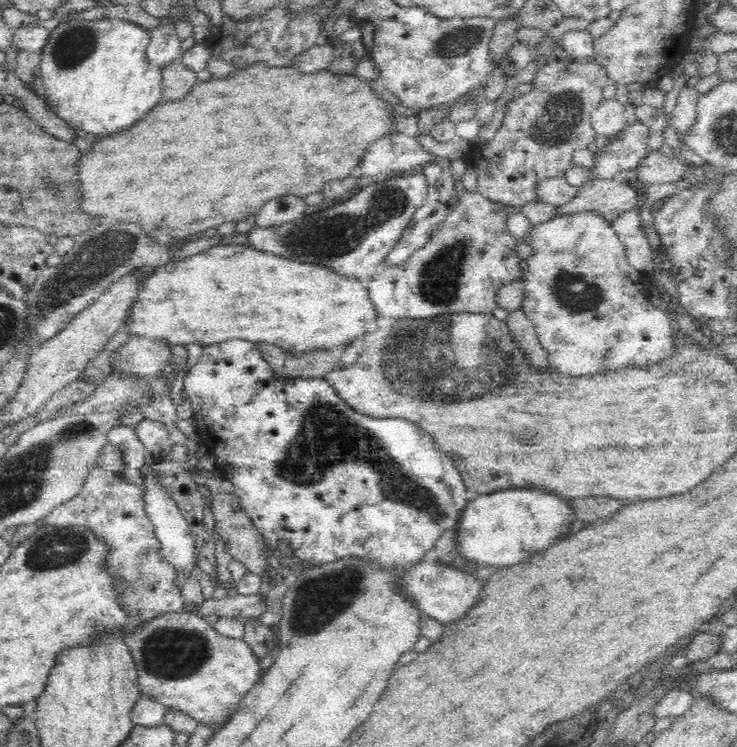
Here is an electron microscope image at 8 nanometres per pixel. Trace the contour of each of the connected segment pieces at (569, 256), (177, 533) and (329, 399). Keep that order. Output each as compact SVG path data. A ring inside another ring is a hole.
M594 211L560 214L540 226L529 226L533 255L527 259L528 272L521 309L532 322L538 340L548 352L551 369L566 376L584 377L624 368L662 365L677 352L672 318L650 302L645 274L634 269L626 256L626 247L611 221Z
M149 456L148 461L141 469L143 476L143 486L146 489L146 511L154 523L154 530L156 536L159 538L161 549L160 554L173 570L188 576L188 578L196 578L198 572L198 553L196 553L196 541L194 535L190 532L189 524L184 516L181 515L180 510L175 507L174 501L163 492L161 486L155 479L155 472L152 468L153 457Z
M231 338L224 342L212 343L203 346L202 355L197 364L189 369L184 376L184 392L192 405L192 419L198 425L199 440L211 446L214 451L216 464L223 467L226 479L234 483L236 493L242 499L242 510L251 518L252 524L264 535L264 553L270 556L271 551L278 547L280 542L288 542L293 554L298 555L309 566L320 563L332 562L334 559L356 555L380 561L386 568L396 565L404 568L408 563L418 564L431 554L433 546L448 529L456 527L461 511L469 502L471 495L460 472L456 470L448 452L440 450L436 440L418 424L406 418L376 418L364 412L358 412L346 399L338 395L332 383L318 377L288 377L280 376L276 370L265 360L258 344L248 339ZM296 442L296 458L292 454L292 444Z

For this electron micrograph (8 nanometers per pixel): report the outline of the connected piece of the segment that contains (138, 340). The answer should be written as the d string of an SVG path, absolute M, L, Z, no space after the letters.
M129 336L127 342L116 352L121 368L135 374L156 376L173 360L172 343L146 336Z

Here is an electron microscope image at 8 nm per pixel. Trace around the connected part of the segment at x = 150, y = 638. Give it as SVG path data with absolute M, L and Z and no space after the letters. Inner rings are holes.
M187 610L165 612L159 617L148 619L136 632L128 632L123 641L138 667L138 685L141 695L148 695L166 705L186 711L200 724L220 729L234 716L242 698L262 680L264 668L260 657L242 638L230 638L220 634L216 627L209 624L204 616Z

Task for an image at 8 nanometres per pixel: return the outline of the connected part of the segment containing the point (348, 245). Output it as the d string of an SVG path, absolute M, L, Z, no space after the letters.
M422 171L405 174L403 177L380 178L357 191L343 203L324 209L324 212L323 209L322 212L317 212L316 209L316 214L312 214L312 216L300 217L274 226L255 225L246 233L244 245L288 260L332 267L338 274L354 275L368 281L384 268L388 254L398 244L414 213L424 204L427 190L427 178Z

